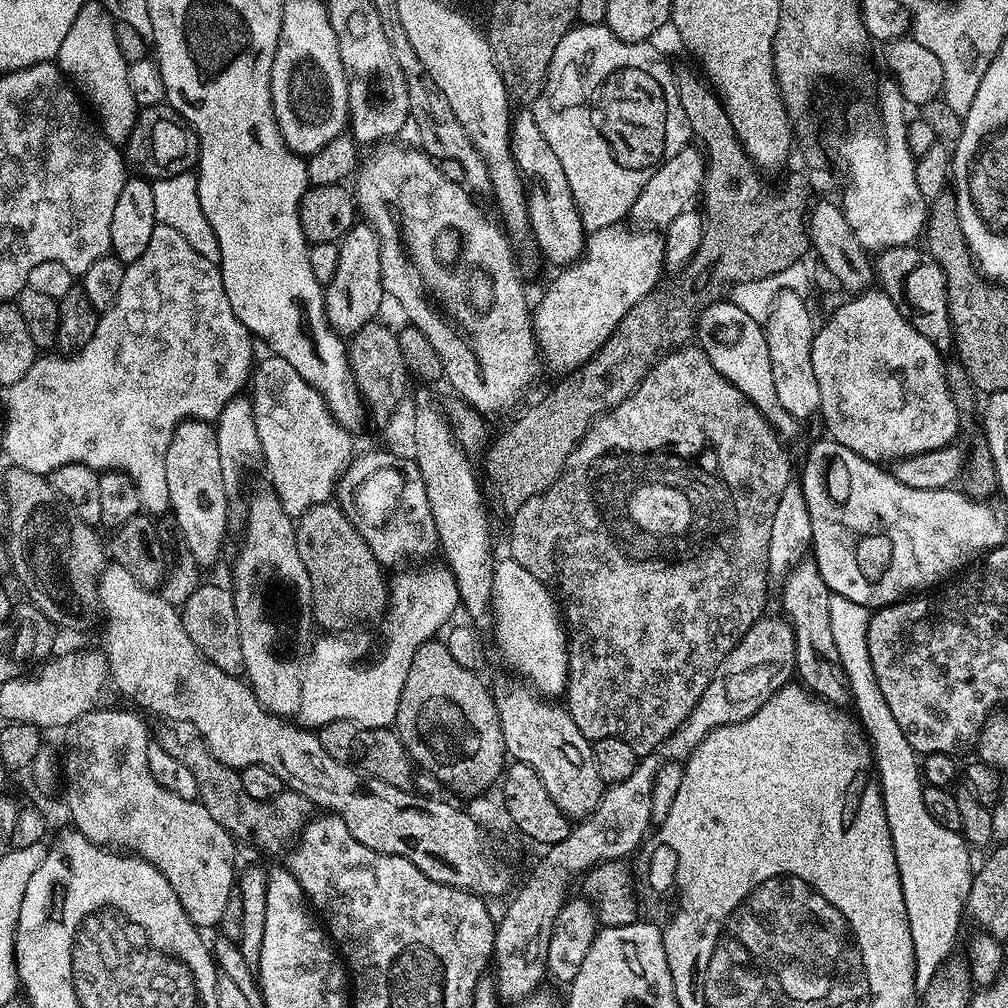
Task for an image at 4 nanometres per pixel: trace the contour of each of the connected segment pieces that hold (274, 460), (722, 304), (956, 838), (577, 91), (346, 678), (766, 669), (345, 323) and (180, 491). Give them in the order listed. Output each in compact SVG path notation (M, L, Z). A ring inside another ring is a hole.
M275 354L265 357L255 365L250 377L262 464L268 467L269 485L282 502L282 510L299 518L310 507L327 503L333 497L340 476L354 458L353 435L340 427L320 392L286 358Z
M720 298L707 305L699 313L698 332L704 335L698 340L706 358L738 390L746 394L750 402L763 416L772 423L772 429L781 437L792 436L798 428L798 422L786 410L782 410L782 402L778 402L778 394L774 394L774 370L770 370L770 350L766 346L764 325L754 322L746 310L742 310L731 299Z
M834 596L830 598L830 630L834 634L834 646L838 646L838 658L842 658L842 666L848 675L848 685L852 688L851 703L856 704L860 714L859 723L864 723L863 731L868 731L870 751L874 759L874 772L880 781L880 793L886 810L886 822L892 835L892 849L898 866L898 874L902 882L902 898L906 902L906 918L910 922L910 942L914 942L914 966L916 967L917 989L924 990L937 979L938 973L953 955L952 947L956 944L956 935L960 932L960 916L965 915L968 891L972 885L974 863L968 857L969 845L963 835L954 830L946 830L946 826L938 826L934 818L930 818L930 810L926 810L926 802L922 802L922 794L926 787L922 779L922 764L918 753L906 742L906 734L902 734L902 726L894 719L890 706L886 706L886 698L882 698L882 690L874 676L874 666L870 662L870 646L868 645L868 618L870 609L858 602L850 602L850 598Z
M605 23L569 27L567 34L555 41L552 48L548 77L540 97L531 101L530 111L534 122L538 122L538 130L542 130L542 138L550 142L558 162L562 162L585 233L619 225L623 221L620 219L631 213L638 194L642 194L642 186L646 186L674 154L689 147L688 119L682 102L678 102L673 69L668 69L654 45L619 40Z
M451 571L404 572L391 577L390 603L382 617L380 645L373 652L356 656L348 640L339 635L324 634L311 645L303 665L302 702L298 720L301 725L319 730L335 720L349 720L367 728L386 728L396 723L398 702L410 662L418 646L433 639L440 627L461 607L456 580Z
M787 619L756 620L750 630L726 654L716 673L710 678L702 698L694 710L682 722L682 726L660 745L658 752L665 761L687 761L692 751L716 728L737 724L750 718L779 688L784 688L793 679L796 671L794 654L794 630Z
M356 222L338 241L338 270L324 288L324 313L328 327L339 332L341 337L351 338L362 326L373 323L386 303L382 284L380 239L366 222Z
M189 418L183 420L174 430L170 446L166 450L166 490L171 515L174 517L177 528L186 538L190 552L201 569L208 567L220 556L224 548L224 535L228 532L228 492L229 485L222 478L222 458L218 454L218 438L215 427L207 419Z

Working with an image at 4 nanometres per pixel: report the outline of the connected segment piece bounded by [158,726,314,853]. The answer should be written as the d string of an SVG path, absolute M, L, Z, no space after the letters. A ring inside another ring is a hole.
M164 726L158 736L158 743L166 750L166 754L174 754L174 758L178 758L178 762L182 762L182 766L188 767L194 774L194 782L198 782L200 804L206 806L206 810L210 810L210 818L214 818L214 822L218 822L218 826L225 828L232 839L241 845L253 844L260 852L283 853L300 839L300 833L314 815L313 804L296 792L285 790L269 800L250 798L250 794L246 794L246 789L242 787L239 771L214 758L202 737L191 731Z

